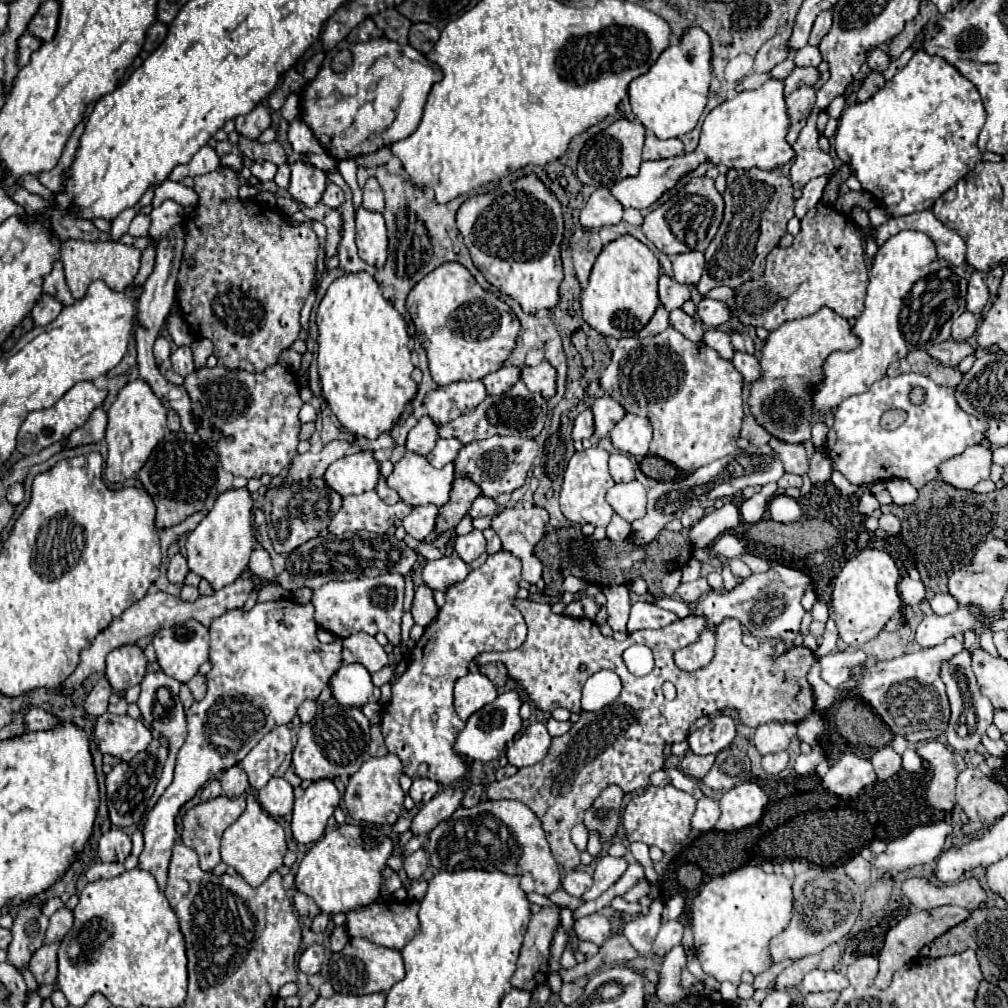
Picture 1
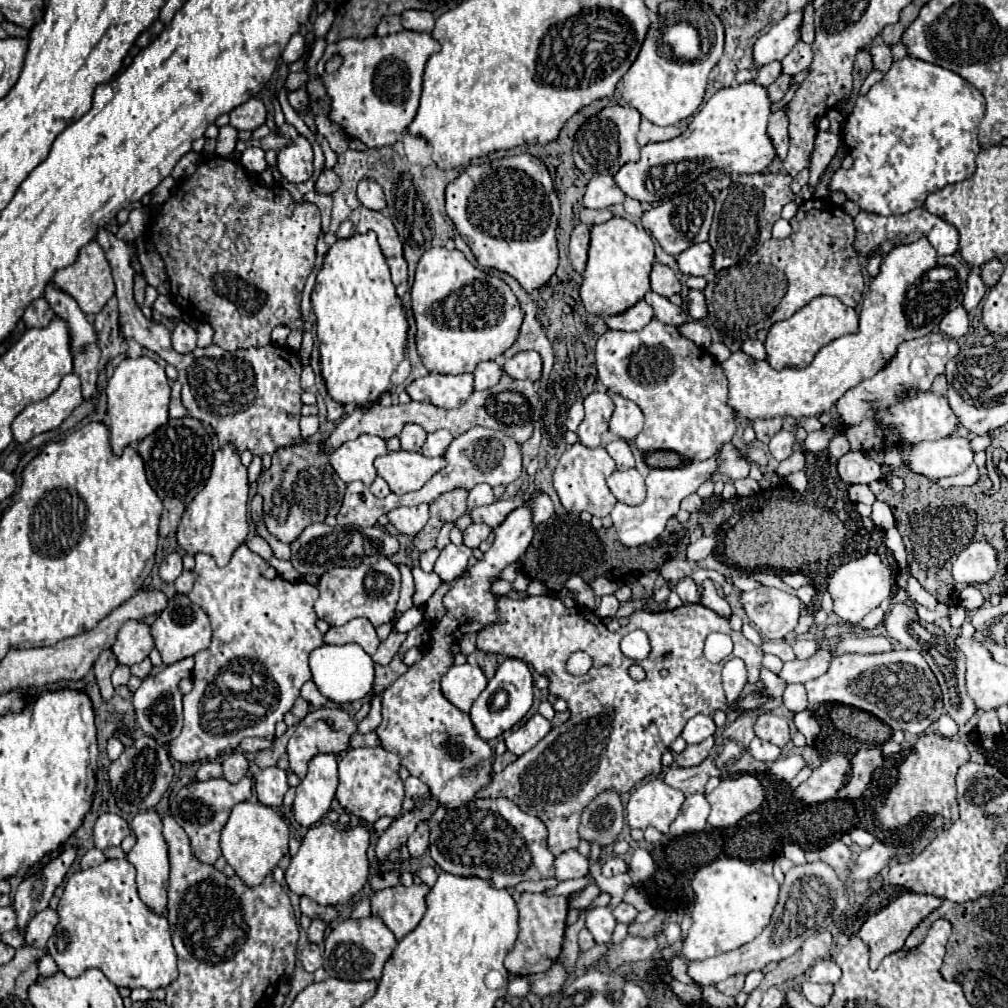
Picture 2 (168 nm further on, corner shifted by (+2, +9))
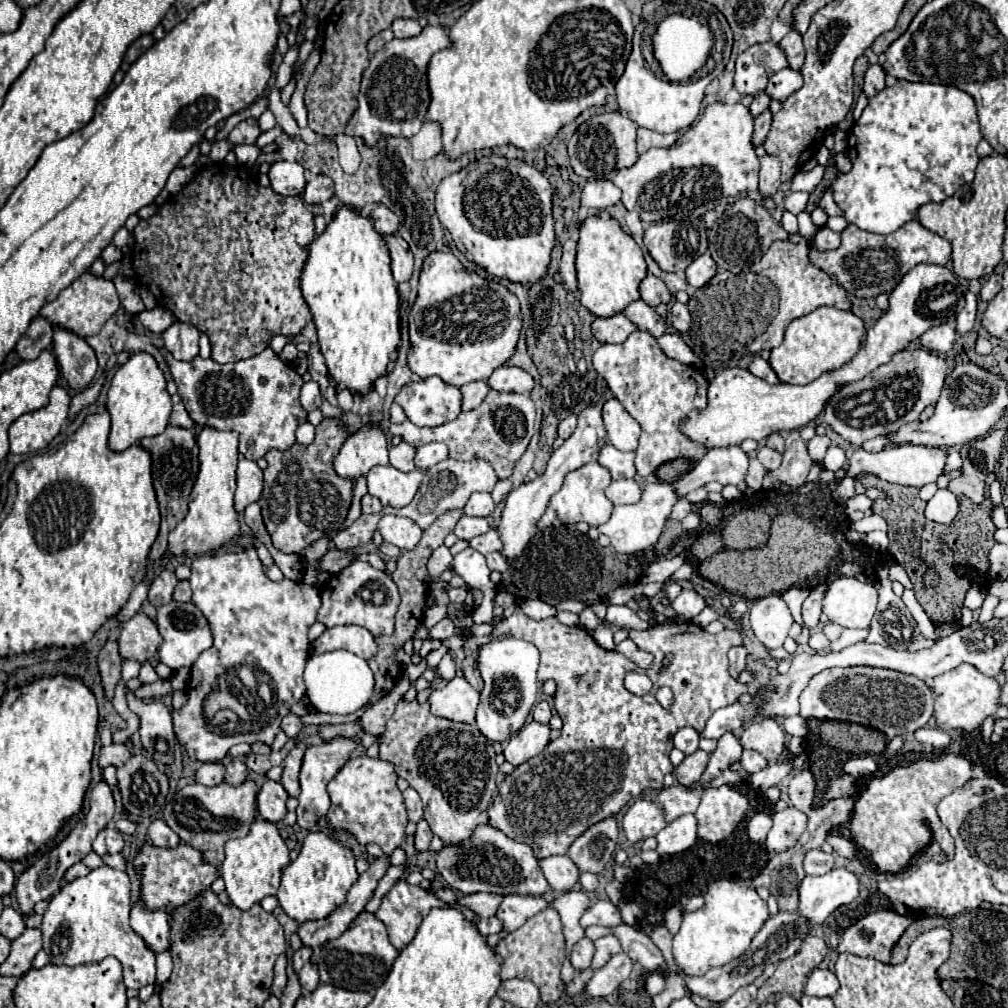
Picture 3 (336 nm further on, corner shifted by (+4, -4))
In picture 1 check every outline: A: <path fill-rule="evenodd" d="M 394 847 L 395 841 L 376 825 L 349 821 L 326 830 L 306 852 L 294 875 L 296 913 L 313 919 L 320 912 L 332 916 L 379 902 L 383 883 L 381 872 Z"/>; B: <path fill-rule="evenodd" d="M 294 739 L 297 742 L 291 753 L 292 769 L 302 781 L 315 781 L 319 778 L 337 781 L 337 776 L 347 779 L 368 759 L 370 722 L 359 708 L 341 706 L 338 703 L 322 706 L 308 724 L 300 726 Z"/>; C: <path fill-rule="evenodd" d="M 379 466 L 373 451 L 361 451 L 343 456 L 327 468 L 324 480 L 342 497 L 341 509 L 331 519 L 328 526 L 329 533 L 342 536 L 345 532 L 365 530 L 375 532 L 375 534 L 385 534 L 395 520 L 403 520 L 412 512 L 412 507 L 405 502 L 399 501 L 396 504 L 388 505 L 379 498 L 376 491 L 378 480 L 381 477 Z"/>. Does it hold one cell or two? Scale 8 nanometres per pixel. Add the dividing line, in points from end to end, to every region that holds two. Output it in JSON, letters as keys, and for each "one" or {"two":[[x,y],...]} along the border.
{"A":{"two":[[297,891],[308,895],[320,911]]},"B":"one","C":{"two":[[375,490],[368,489],[361,493],[342,497]]}}

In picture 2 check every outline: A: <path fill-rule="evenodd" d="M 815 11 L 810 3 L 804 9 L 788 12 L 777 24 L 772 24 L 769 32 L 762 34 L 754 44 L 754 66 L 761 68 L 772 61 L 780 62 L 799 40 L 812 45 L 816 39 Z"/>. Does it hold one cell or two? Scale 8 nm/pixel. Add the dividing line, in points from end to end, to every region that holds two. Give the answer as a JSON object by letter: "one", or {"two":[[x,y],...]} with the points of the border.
{"A":{"two":[[804,9],[800,24],[801,39]]}}

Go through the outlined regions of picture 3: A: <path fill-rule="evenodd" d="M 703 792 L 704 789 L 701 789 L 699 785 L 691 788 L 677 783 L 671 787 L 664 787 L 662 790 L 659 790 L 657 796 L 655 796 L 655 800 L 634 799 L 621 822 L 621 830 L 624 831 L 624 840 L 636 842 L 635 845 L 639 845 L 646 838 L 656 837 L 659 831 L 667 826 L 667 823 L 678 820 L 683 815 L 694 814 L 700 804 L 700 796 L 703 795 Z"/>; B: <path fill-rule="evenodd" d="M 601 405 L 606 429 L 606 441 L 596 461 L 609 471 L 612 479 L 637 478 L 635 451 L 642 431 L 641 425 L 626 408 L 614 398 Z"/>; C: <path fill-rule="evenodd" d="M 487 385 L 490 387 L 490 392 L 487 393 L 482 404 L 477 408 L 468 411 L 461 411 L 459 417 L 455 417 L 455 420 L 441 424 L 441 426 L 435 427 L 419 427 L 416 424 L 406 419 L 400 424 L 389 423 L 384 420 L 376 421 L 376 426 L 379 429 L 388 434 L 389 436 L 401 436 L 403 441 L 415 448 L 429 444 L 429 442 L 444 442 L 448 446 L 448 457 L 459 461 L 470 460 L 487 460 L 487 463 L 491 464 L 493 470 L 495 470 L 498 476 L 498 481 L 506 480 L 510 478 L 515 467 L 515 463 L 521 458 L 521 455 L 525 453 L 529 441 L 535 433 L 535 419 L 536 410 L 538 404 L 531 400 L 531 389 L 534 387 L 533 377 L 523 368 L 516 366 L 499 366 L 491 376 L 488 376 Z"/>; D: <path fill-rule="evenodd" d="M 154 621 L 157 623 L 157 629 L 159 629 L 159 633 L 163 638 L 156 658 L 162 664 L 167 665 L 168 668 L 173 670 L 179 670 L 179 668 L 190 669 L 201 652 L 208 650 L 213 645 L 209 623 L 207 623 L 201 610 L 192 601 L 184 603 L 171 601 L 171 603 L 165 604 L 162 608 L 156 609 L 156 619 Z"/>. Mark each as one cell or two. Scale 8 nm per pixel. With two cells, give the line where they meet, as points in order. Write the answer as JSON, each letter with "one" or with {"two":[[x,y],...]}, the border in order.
{"A":{"two":[[654,800],[654,803],[662,811],[663,818],[668,822]]},"B":{"two":[[607,442],[618,449],[634,451]]},"C":{"two":[[490,389],[505,392],[526,391],[529,393]]},"D":"one"}

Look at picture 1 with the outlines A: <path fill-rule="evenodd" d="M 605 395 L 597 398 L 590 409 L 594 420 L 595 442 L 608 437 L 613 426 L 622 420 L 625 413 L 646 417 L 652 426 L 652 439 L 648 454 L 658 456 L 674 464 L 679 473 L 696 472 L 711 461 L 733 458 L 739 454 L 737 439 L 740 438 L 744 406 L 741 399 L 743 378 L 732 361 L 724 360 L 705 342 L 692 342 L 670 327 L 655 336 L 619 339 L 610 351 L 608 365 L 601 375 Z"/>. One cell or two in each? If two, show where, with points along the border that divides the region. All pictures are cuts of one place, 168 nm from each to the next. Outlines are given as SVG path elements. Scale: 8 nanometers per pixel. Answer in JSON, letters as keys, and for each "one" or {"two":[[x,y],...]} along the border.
{"A":{"two":[[605,395],[610,395],[626,412]]}}

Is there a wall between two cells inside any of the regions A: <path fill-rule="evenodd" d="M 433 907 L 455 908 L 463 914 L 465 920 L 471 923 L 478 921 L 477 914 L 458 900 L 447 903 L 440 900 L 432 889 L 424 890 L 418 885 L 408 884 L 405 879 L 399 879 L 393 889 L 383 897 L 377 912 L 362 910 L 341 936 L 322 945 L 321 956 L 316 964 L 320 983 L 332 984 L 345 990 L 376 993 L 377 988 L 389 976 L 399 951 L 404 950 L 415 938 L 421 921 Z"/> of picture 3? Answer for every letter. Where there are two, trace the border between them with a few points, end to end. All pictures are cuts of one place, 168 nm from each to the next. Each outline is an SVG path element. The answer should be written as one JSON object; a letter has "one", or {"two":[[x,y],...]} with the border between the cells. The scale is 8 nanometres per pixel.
{"A":{"two":[[374,912],[374,915],[386,928],[390,943],[398,951]]}}

